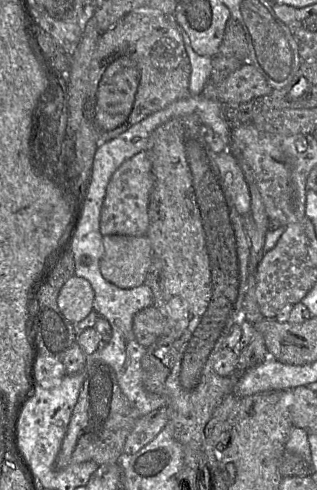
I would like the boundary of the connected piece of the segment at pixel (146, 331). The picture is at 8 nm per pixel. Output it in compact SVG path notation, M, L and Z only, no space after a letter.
M154 305L144 308L134 315L133 332L138 343L147 348L167 332L167 319Z

